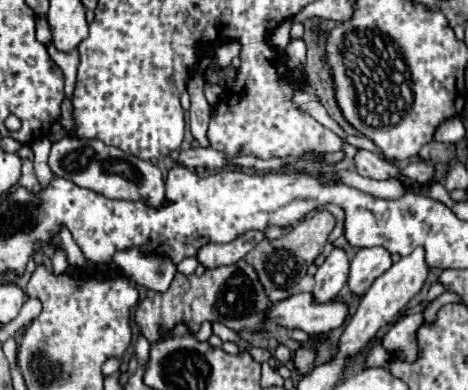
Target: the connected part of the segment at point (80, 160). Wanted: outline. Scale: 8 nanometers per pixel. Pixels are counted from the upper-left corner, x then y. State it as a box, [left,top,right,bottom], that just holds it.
[50,98,164,204]

